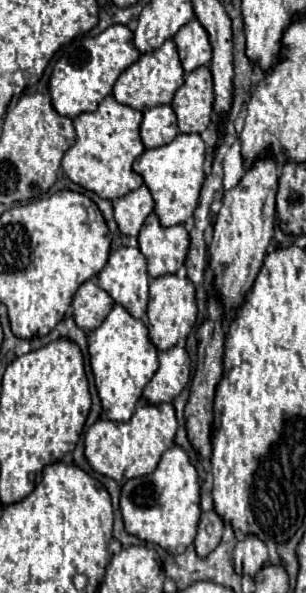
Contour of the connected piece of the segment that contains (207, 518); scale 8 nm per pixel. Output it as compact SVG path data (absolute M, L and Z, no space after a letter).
M215 512L201 514L197 536L193 542L199 558L205 558L205 554L211 554L217 548L217 544L221 542L223 528L225 528L225 522Z

